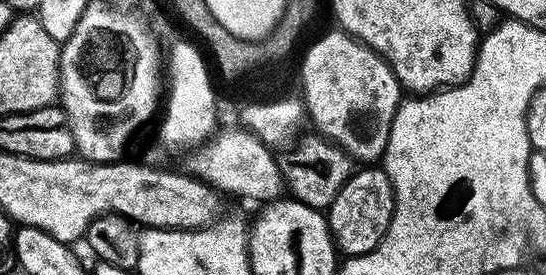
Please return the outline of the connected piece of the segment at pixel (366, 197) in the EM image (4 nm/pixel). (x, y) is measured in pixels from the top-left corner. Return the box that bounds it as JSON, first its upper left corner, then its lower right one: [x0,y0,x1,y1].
[325,165,394,257]

